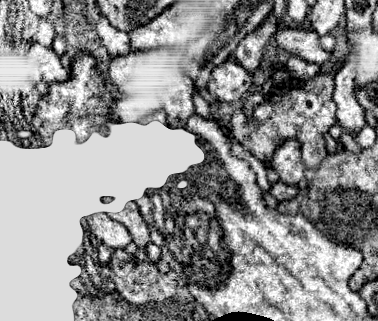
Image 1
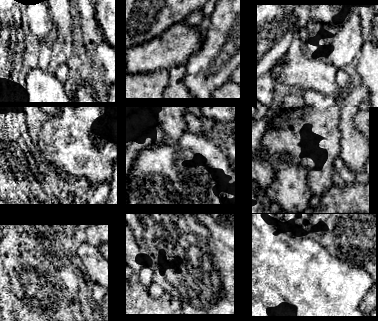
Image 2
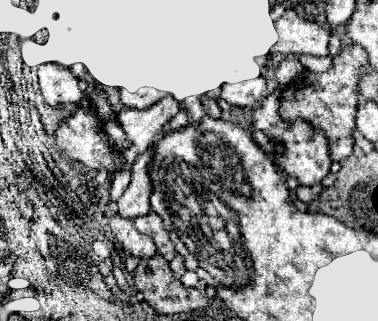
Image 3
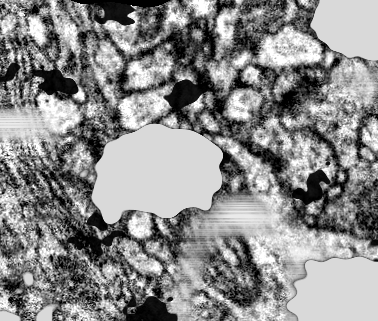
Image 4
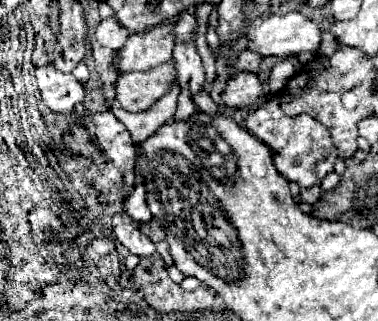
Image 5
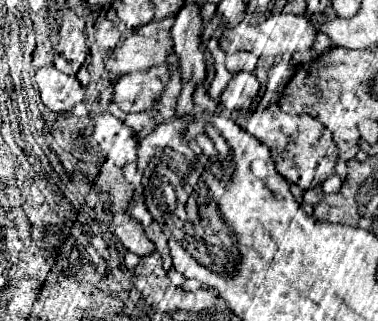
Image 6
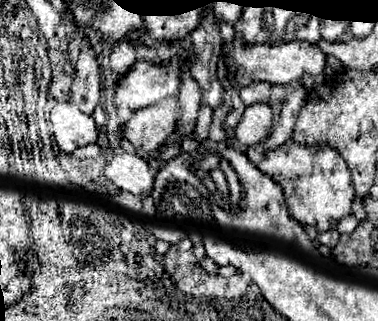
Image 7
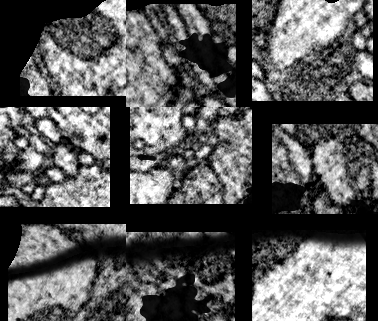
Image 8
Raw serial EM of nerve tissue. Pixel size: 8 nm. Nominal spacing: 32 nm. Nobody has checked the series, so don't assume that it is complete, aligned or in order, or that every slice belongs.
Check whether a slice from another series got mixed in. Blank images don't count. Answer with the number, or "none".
8

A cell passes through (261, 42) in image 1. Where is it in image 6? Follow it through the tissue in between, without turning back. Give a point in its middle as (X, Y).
(238, 62)

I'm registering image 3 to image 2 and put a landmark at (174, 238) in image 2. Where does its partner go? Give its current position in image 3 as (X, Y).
(205, 223)

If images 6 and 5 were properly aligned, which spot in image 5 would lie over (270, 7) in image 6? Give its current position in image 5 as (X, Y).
(270, 7)

